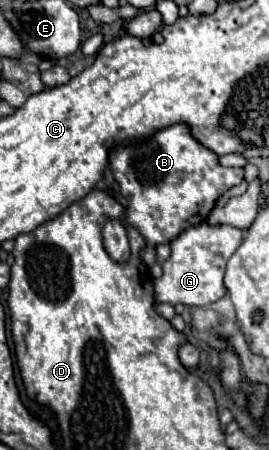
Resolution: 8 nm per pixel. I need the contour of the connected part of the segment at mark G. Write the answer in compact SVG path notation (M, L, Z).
M198 224L194 228L184 230L176 240L170 242L172 254L162 264L164 274L154 280L154 298L156 304L184 304L184 306L208 306L220 300L226 294L222 284L224 268L228 258L242 242L242 230L234 226L208 226Z

